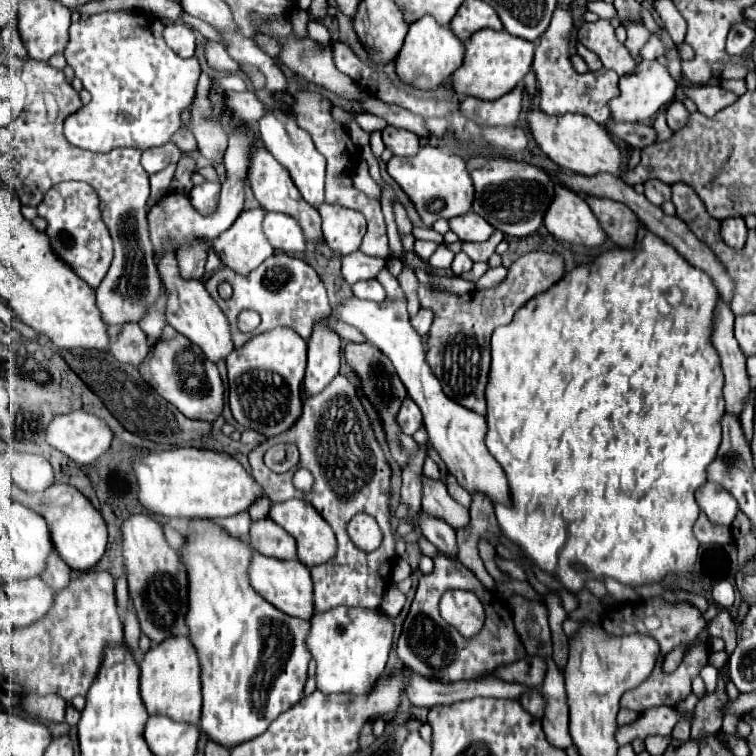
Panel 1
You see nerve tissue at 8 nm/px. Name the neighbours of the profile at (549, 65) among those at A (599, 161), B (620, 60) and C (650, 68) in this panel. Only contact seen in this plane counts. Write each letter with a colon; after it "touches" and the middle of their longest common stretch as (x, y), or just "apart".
A: touches (565, 112)
B: touches (612, 70)
C: touches (612, 98)

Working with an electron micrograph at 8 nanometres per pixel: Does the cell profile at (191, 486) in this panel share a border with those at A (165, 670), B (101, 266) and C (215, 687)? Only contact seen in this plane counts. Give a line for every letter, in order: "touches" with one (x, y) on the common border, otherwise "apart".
A: apart
B: apart
C: touches (200, 517)

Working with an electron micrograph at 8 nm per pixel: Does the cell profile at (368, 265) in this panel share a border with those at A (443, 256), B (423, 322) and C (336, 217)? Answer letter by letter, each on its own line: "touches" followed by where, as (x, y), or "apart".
A: apart
B: apart
C: touches (351, 253)

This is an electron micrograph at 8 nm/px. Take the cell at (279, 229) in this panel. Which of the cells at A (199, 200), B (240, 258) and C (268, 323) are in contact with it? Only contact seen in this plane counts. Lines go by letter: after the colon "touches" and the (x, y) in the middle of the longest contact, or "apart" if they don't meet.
A: apart
B: touches (264, 233)
C: touches (287, 253)

